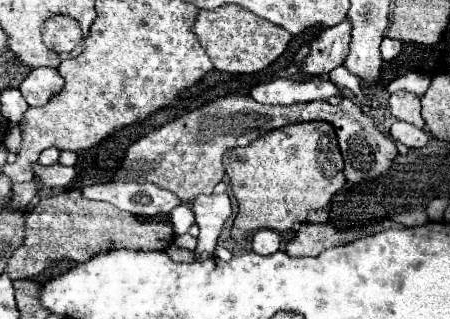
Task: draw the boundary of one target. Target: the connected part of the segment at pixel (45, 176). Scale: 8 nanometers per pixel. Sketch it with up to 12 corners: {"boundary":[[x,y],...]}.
{"boundary":[[33,164],[41,184],[67,186],[75,178],[73,166]]}

